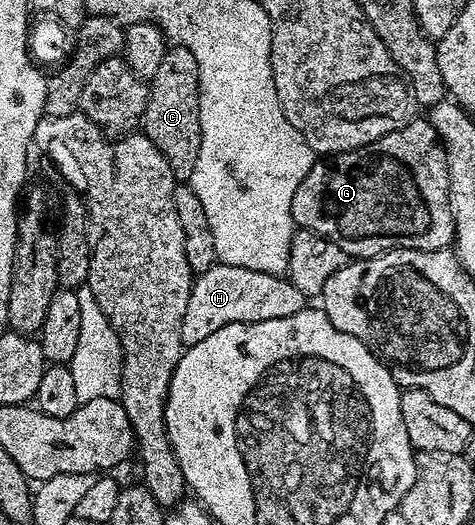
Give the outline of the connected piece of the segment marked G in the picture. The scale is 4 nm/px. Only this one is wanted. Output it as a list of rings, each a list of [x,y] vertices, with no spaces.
[[[414,117],[399,129],[359,149],[332,156],[328,161],[314,162],[299,189],[295,189],[291,209],[298,228],[335,241],[345,256],[353,259],[369,259],[397,247],[444,251],[455,239],[453,211],[449,207],[449,157],[436,129],[425,117]]]

